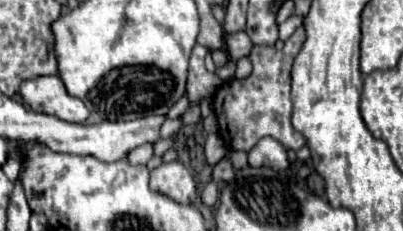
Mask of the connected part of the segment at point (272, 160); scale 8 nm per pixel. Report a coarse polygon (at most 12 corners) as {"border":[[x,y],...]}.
{"border":[[261,138],[249,152],[249,164],[281,172],[287,150],[275,138]]}

